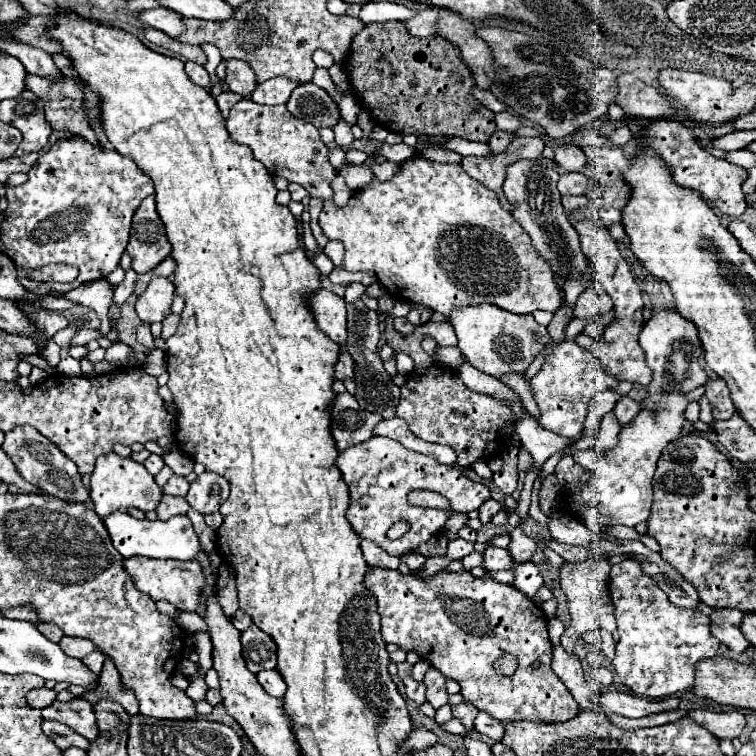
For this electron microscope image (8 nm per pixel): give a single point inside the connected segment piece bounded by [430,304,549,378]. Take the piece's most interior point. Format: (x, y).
(496, 342)

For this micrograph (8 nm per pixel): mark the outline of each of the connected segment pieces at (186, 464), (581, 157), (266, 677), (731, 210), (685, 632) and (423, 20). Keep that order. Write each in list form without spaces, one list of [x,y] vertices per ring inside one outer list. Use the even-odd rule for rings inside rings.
[[[167,450],[167,452],[163,454],[163,460],[165,460],[165,464],[167,464],[175,474],[187,476],[189,472],[193,472],[193,458],[189,458],[187,454],[183,454],[181,450]]]
[[[561,144],[555,146],[555,164],[565,170],[565,172],[583,172],[585,168],[585,154],[581,148],[573,146],[573,144]]]
[[[267,670],[267,672],[257,674],[257,680],[259,680],[259,684],[263,686],[263,690],[265,690],[269,696],[273,696],[273,698],[283,698],[287,686],[285,686],[281,674],[277,674],[275,670]]]
[[[699,148],[695,152],[689,152],[689,156],[683,158],[683,160],[673,160],[673,154],[667,154],[667,158],[663,158],[663,160],[669,164],[669,168],[671,168],[673,178],[675,178],[677,184],[701,192],[713,206],[717,206],[717,210],[721,214],[727,214],[731,218],[737,218],[747,208],[747,202],[745,202],[743,190],[741,190],[743,182],[747,180],[747,170],[745,168],[735,166],[731,162],[725,162],[721,158],[715,158],[713,154],[709,154],[703,148]]]
[[[633,558],[623,560],[621,564],[615,564],[609,574],[609,592],[615,606],[615,618],[617,618],[617,630],[619,630],[619,642],[617,642],[617,654],[613,660],[615,672],[619,674],[621,682],[629,686],[637,696],[643,698],[667,698],[683,690],[693,688],[695,678],[695,664],[703,658],[713,658],[719,650],[719,640],[711,634],[711,620],[709,616],[701,614],[699,610],[687,610],[677,608],[669,602],[667,594],[649,578],[643,574],[641,564]]]
[[[425,8],[425,10],[419,10],[417,16],[403,20],[403,24],[407,26],[407,32],[411,36],[431,36],[435,34],[437,18],[439,18],[439,12],[435,8]]]

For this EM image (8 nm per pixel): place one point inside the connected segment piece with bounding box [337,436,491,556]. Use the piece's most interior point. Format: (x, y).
(380, 473)

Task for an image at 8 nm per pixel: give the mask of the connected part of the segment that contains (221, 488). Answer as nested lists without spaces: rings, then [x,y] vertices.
[[[203,472],[191,482],[187,502],[201,514],[213,514],[229,496],[229,484],[215,472]]]

